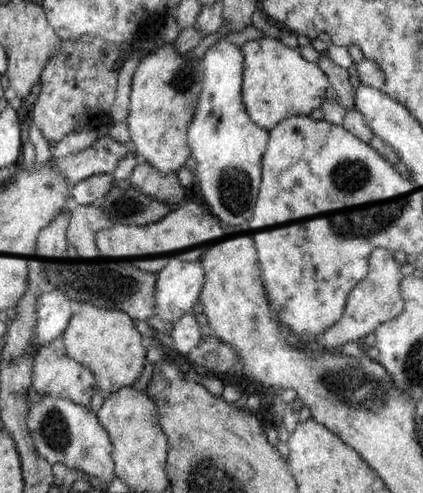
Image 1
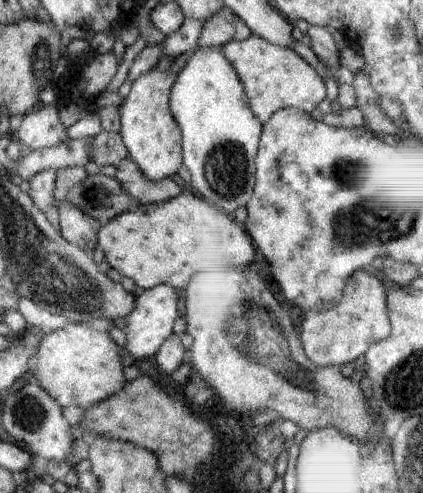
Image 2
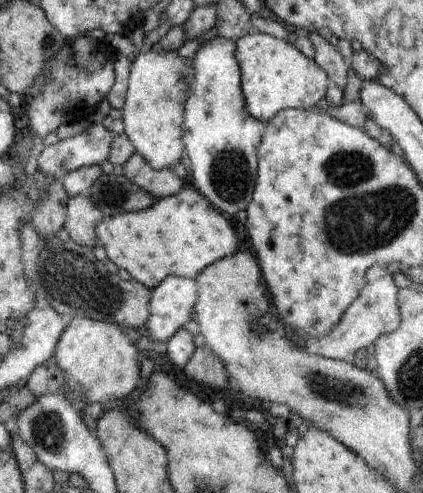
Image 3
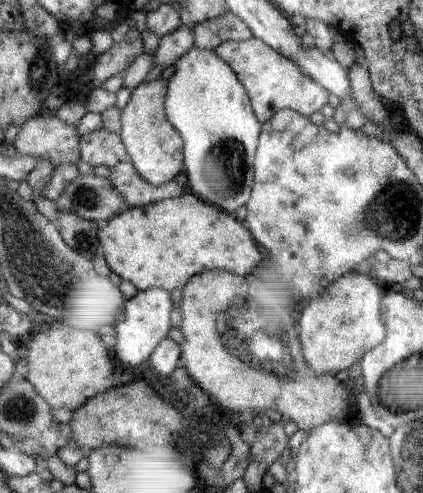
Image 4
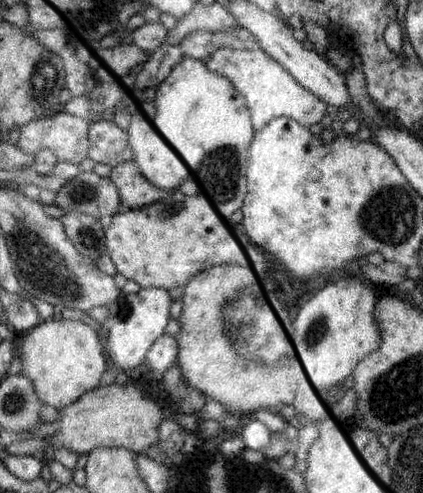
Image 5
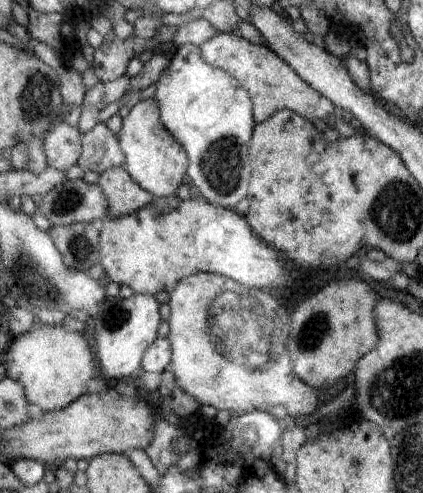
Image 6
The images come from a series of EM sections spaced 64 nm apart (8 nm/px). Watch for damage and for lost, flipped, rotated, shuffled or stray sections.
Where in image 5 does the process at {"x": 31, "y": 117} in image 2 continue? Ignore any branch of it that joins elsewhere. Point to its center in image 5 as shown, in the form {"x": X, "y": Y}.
{"x": 68, "y": 138}

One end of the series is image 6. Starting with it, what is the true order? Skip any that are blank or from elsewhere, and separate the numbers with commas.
6, 5, 4, 2, 3, 1

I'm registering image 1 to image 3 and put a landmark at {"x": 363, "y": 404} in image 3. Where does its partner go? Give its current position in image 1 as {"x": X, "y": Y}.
{"x": 362, "y": 397}

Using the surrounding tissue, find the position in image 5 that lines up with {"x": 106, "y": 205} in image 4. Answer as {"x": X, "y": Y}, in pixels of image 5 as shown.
{"x": 112, "y": 202}

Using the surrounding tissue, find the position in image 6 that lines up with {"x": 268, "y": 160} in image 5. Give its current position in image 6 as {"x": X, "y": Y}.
{"x": 272, "y": 153}

